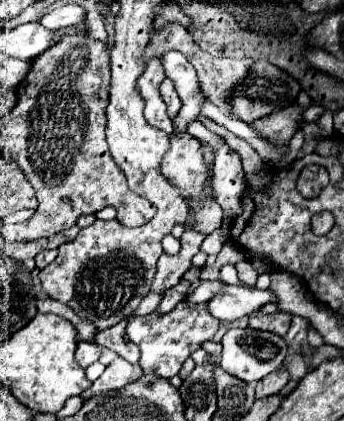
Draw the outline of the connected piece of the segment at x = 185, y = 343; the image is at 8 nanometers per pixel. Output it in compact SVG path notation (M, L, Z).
M184 299L168 313L152 313L148 317L132 315L128 319L126 333L132 343L140 347L140 365L144 373L154 373L164 379L178 375L182 363L198 349L204 341L210 341L220 327L220 321L208 315L208 303L184 303Z

